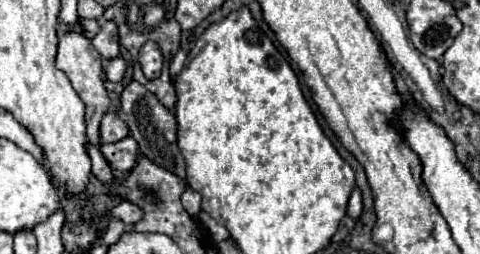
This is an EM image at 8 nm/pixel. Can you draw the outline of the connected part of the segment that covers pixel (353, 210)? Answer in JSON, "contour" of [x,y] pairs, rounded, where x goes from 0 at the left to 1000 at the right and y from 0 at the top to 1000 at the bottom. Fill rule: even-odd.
{"contour":[[[738,736],[733,768],[729,768],[729,791],[725,791],[725,846],[733,862],[746,862],[750,854],[750,831],[754,831],[754,783],[750,783],[746,736]]]}

